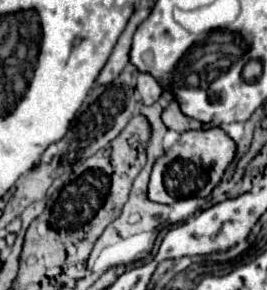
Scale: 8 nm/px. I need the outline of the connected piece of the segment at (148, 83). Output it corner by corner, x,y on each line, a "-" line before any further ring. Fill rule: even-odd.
139,74
137,76
137,92
139,92
139,96
141,96
141,102
145,104
145,106
151,106
151,104
155,104
157,102
157,98
161,96
161,86
157,84
157,80
151,76
151,74

